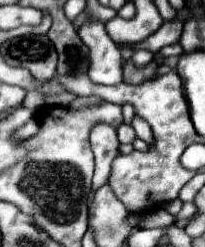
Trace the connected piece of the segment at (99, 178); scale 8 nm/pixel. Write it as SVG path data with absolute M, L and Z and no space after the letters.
M100 123L92 129L90 143L92 143L94 157L96 157L96 171L94 171L94 179L92 179L92 189L96 191L98 187L104 187L108 183L108 177L112 171L112 161L120 155L120 151L118 151L120 141L116 139L114 127Z

